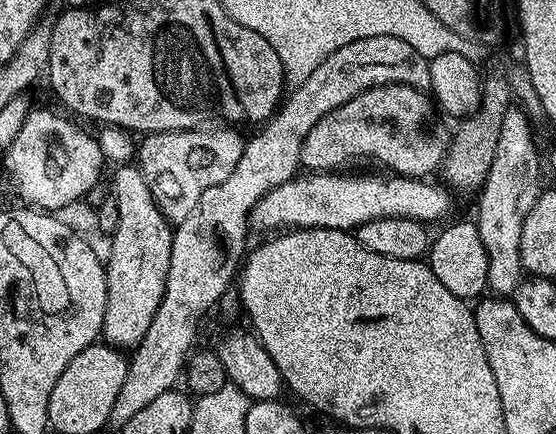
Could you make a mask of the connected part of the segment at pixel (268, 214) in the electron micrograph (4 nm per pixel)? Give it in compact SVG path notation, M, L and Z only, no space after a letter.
M308 171L303 175L292 177L286 183L274 187L252 208L250 225L256 229L276 229L272 231L291 231L293 229L342 229L355 231L362 223L370 223L370 219L383 217L405 217L415 221L433 223L443 222L452 209L453 194L443 184L435 185L432 179L417 179L399 175L384 175L388 177L343 177L340 171Z

